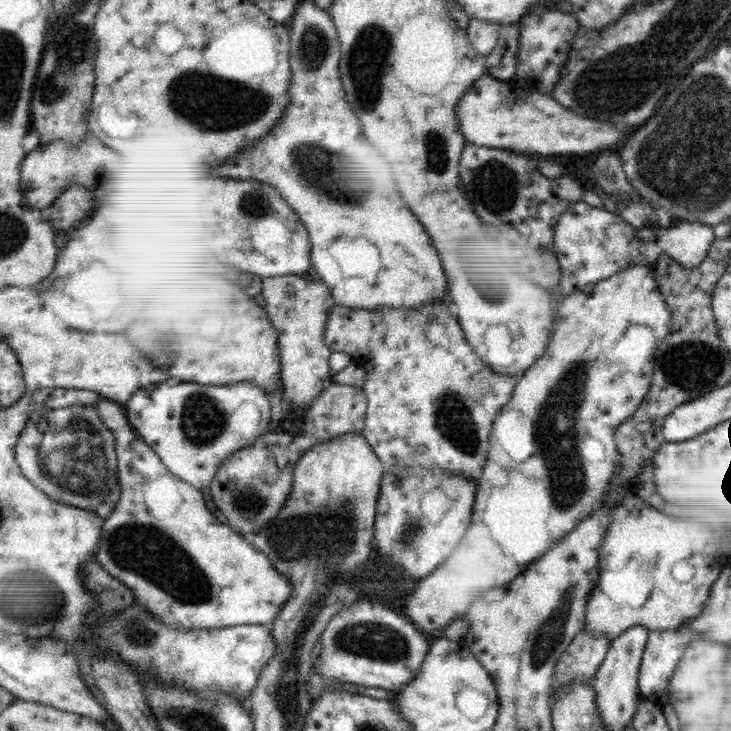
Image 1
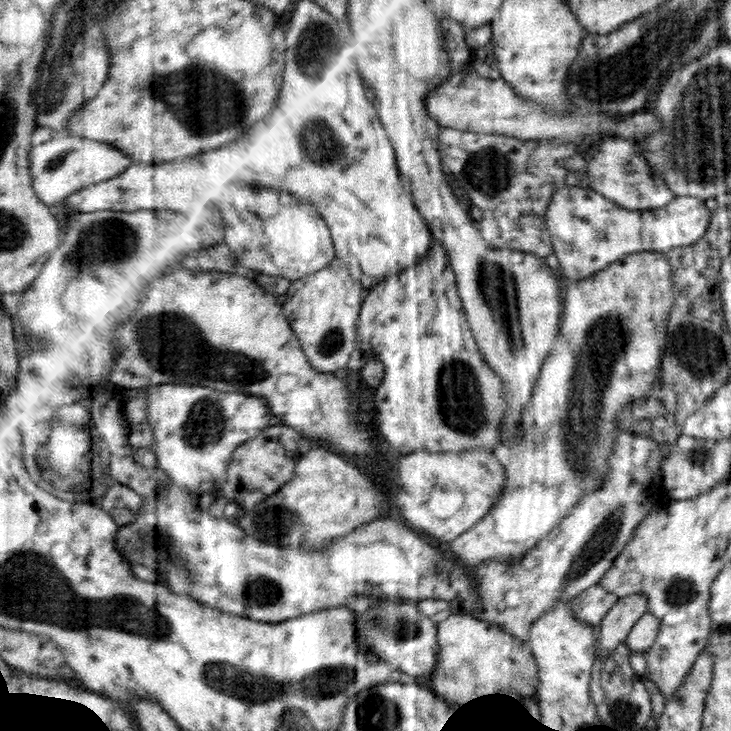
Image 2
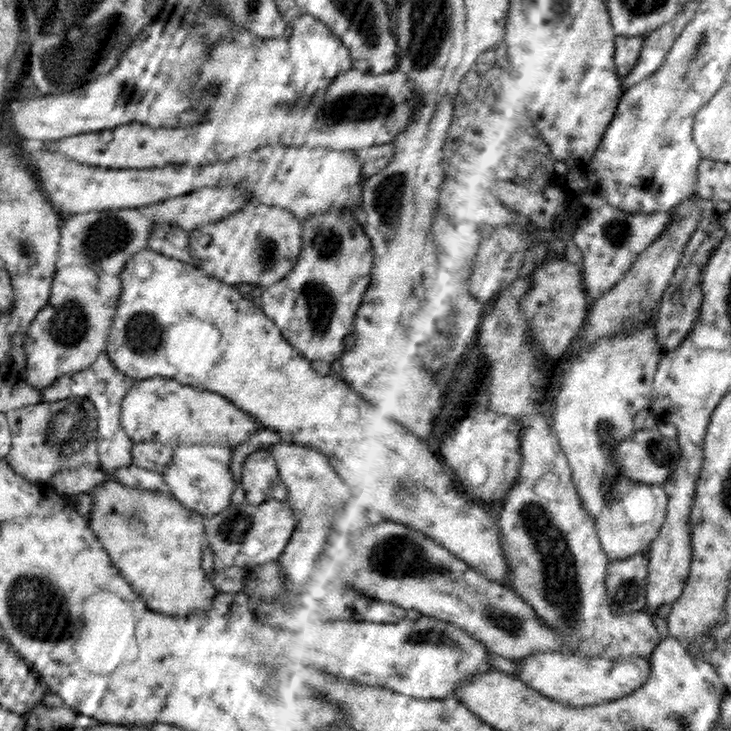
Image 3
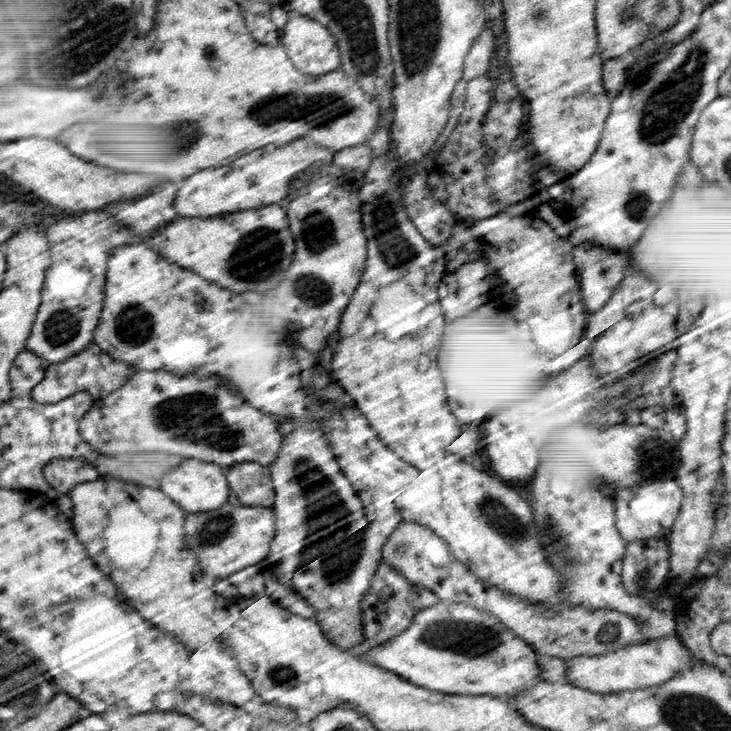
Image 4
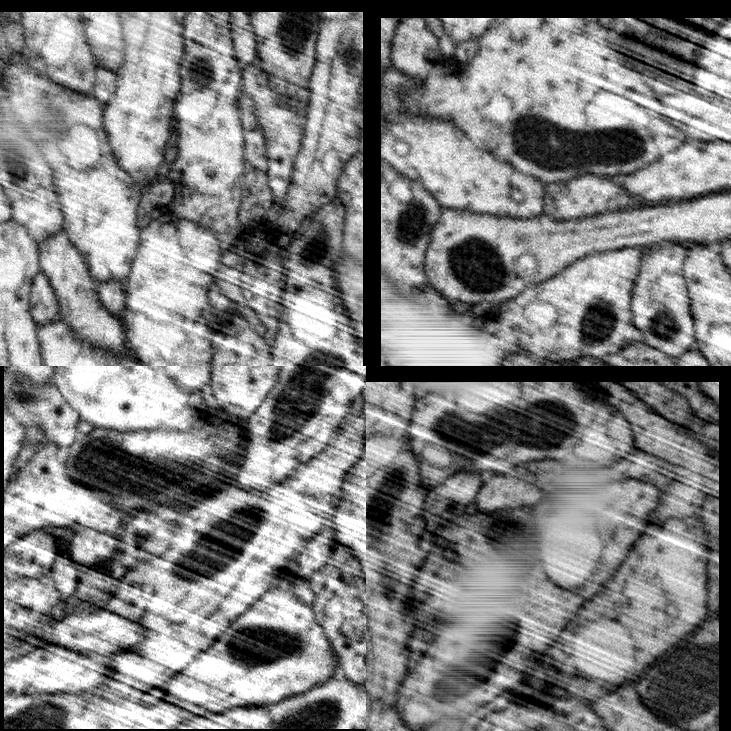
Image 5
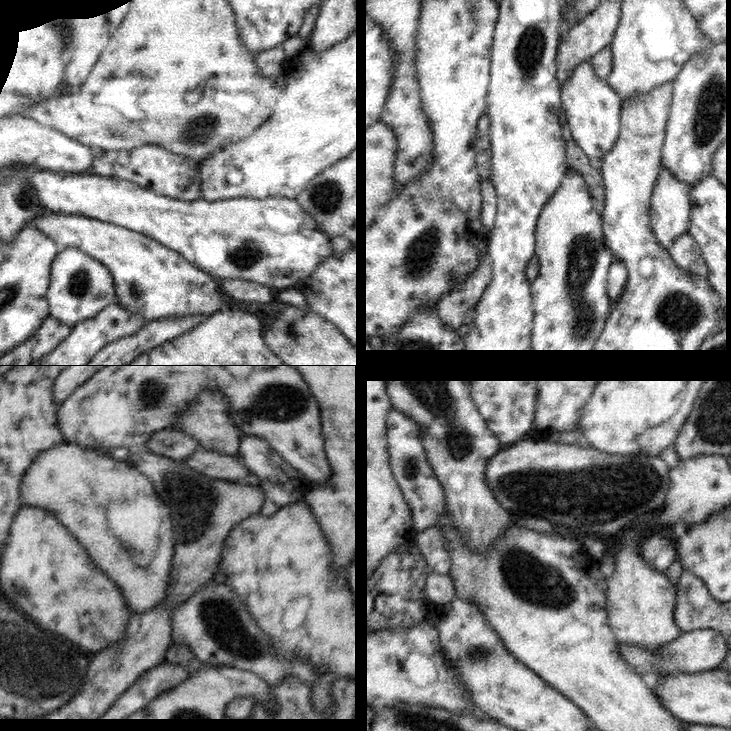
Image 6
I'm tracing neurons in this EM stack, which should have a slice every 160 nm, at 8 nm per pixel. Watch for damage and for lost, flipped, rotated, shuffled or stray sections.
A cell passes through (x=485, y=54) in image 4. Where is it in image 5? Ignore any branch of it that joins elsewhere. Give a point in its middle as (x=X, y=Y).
(x=243, y=40)

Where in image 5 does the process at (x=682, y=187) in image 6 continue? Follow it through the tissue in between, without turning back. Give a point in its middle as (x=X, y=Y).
(x=76, y=299)

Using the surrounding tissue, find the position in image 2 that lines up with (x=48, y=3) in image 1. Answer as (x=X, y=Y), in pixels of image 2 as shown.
(x=49, y=19)

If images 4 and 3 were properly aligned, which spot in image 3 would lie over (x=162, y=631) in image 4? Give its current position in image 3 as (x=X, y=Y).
(x=172, y=629)

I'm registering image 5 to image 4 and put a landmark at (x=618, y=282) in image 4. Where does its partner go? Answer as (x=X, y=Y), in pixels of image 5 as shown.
(x=96, y=284)

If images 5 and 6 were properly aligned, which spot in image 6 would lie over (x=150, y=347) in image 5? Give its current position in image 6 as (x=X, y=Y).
(x=583, y=323)

